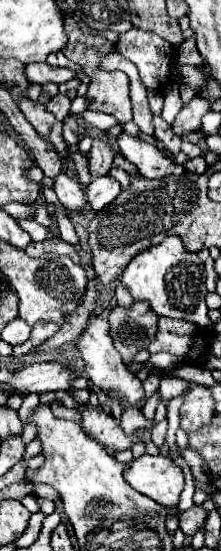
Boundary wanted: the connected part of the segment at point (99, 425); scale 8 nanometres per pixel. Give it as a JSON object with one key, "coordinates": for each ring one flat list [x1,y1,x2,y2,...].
{"coordinates":[[78,405,76,407,82,417,82,429,86,431,86,435,90,435,92,439,96,439,98,443,102,443,108,451,122,451,122,449,130,449,136,441,140,441,140,437,136,435,126,435,114,417,106,415,102,411,102,407,92,407,92,405]]}

